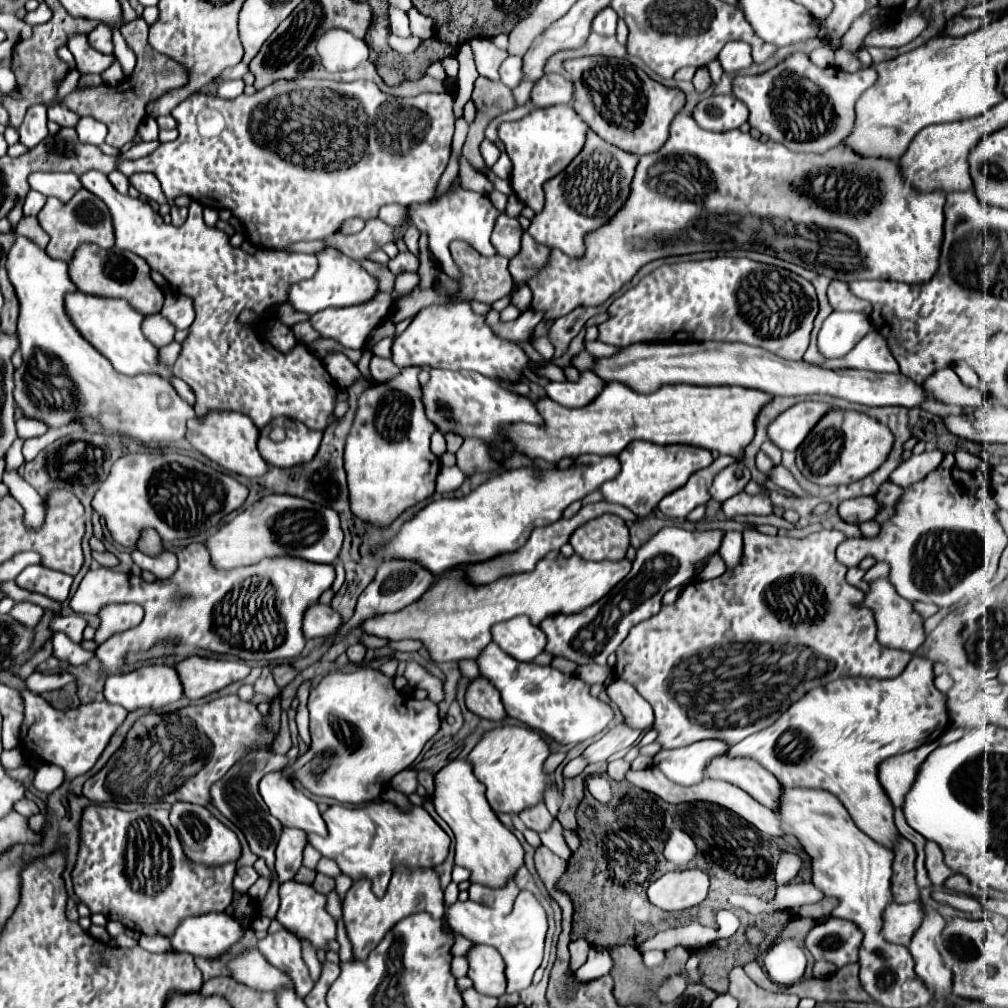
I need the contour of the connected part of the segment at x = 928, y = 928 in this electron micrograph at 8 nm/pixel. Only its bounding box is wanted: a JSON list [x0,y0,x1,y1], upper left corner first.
[907,904,951,998]

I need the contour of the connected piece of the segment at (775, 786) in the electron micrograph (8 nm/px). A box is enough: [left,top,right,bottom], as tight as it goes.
[705,754,781,810]

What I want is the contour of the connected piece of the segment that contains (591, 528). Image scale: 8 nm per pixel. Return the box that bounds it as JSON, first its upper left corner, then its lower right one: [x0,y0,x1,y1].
[571,514,629,560]

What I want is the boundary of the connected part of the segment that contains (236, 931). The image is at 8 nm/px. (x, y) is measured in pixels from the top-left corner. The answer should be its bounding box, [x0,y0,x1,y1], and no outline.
[171,912,243,960]

